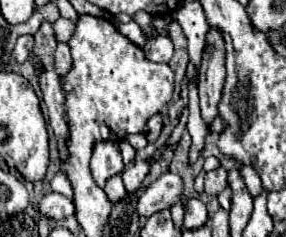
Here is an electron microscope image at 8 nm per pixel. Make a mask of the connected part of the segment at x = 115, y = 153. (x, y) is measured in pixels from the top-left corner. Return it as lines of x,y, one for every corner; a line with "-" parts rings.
99,141
93,147
93,157
91,157
91,173
97,181
99,187
105,185
105,181
117,173
123,171
123,161
121,161
121,149
117,141

